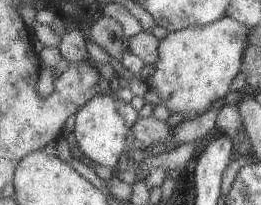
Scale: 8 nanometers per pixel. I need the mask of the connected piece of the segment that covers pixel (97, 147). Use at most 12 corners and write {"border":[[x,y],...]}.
{"border":[[98,93],[76,115],[78,148],[112,170],[132,130],[113,94]]}

